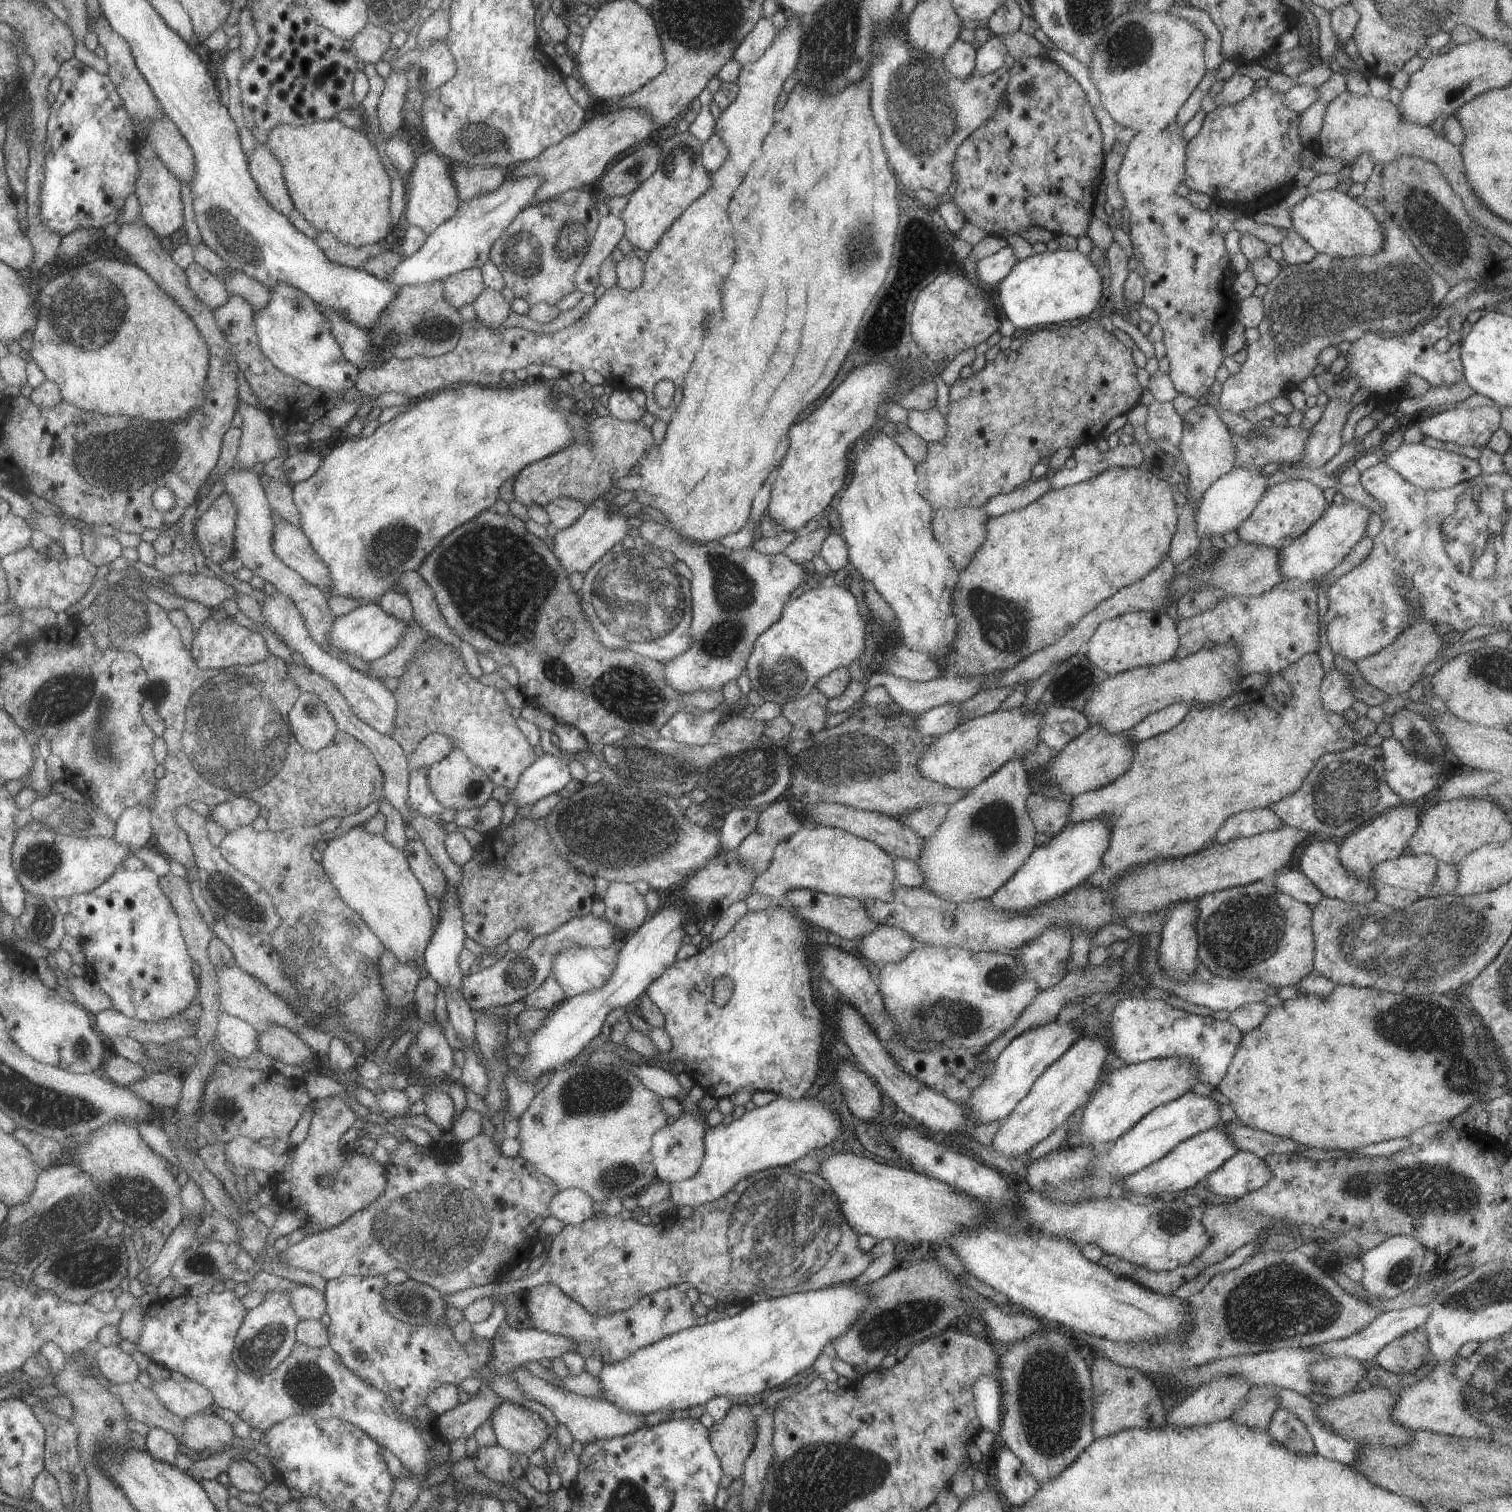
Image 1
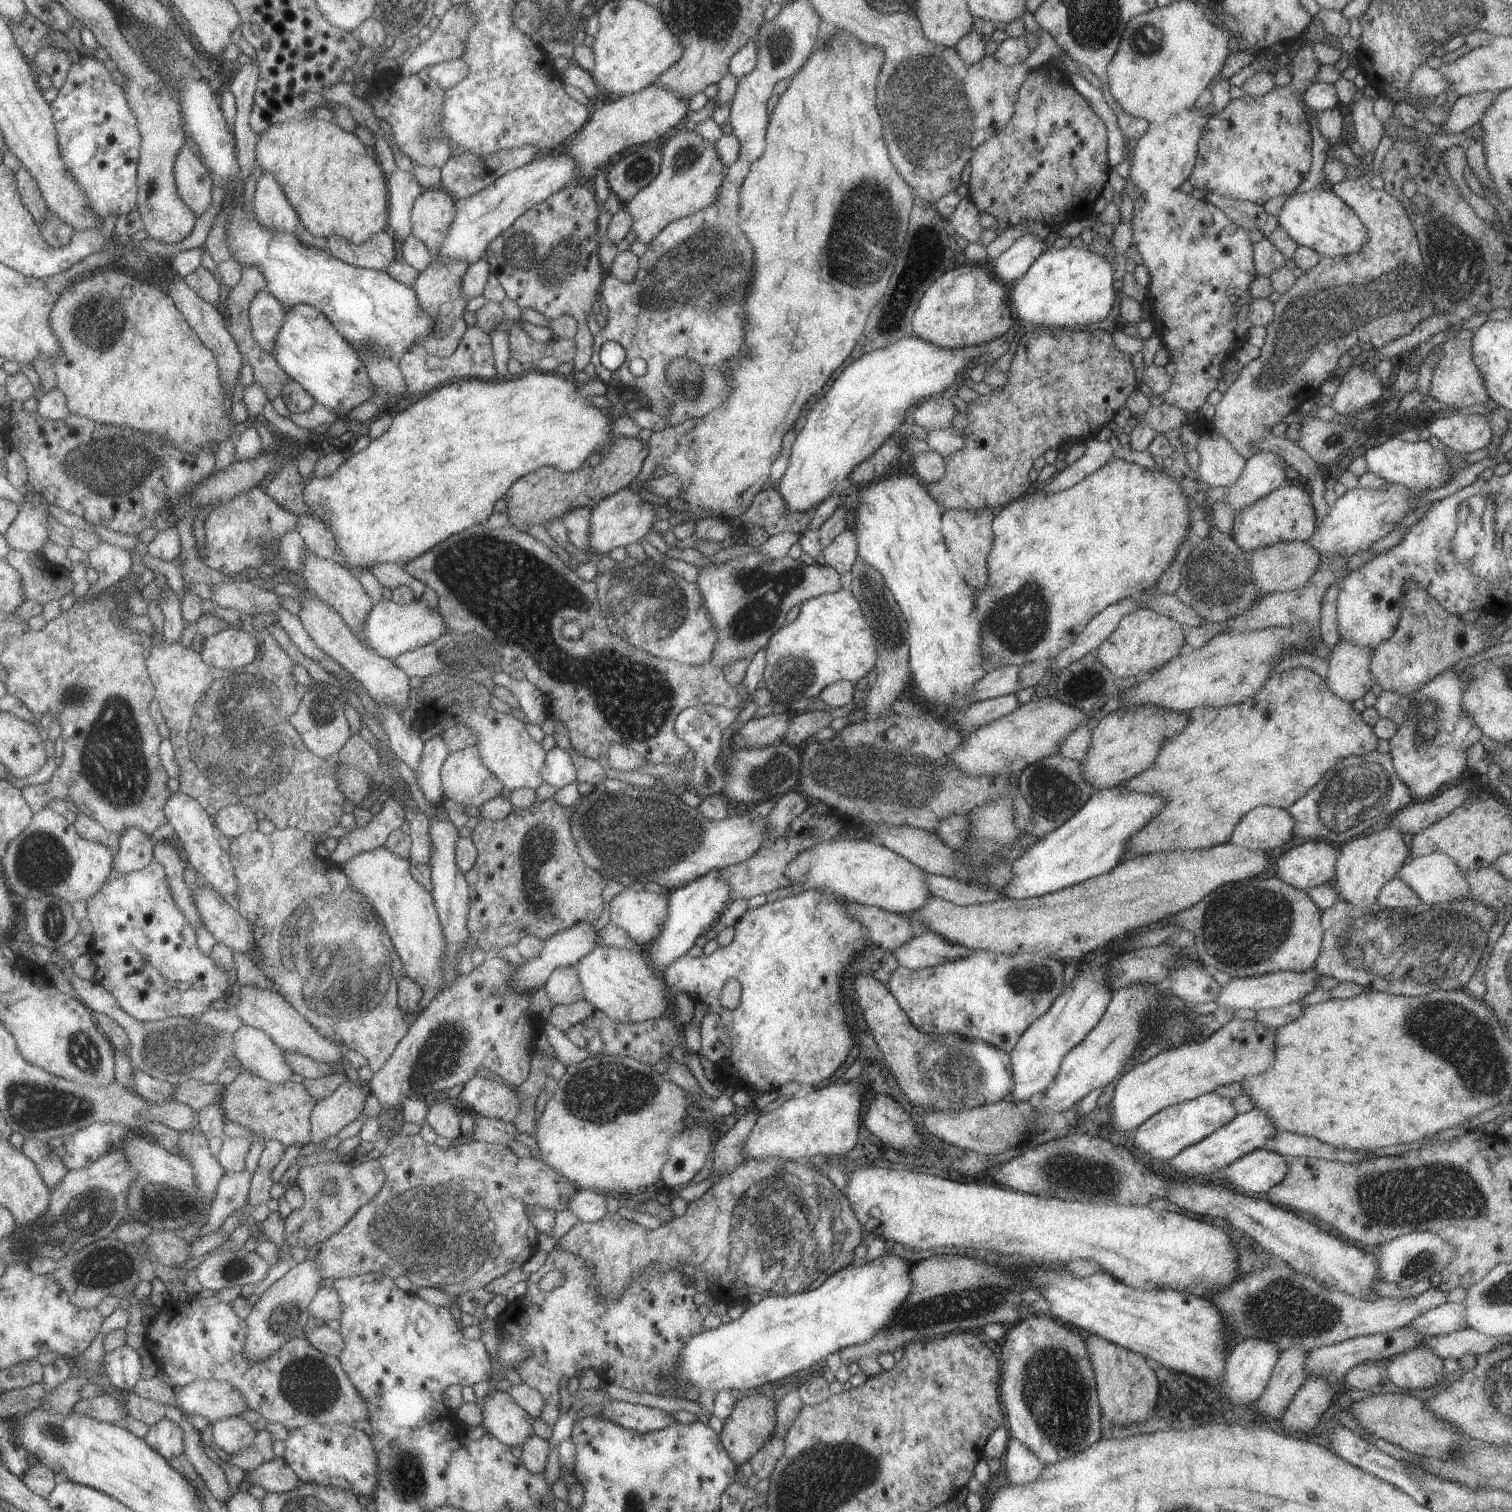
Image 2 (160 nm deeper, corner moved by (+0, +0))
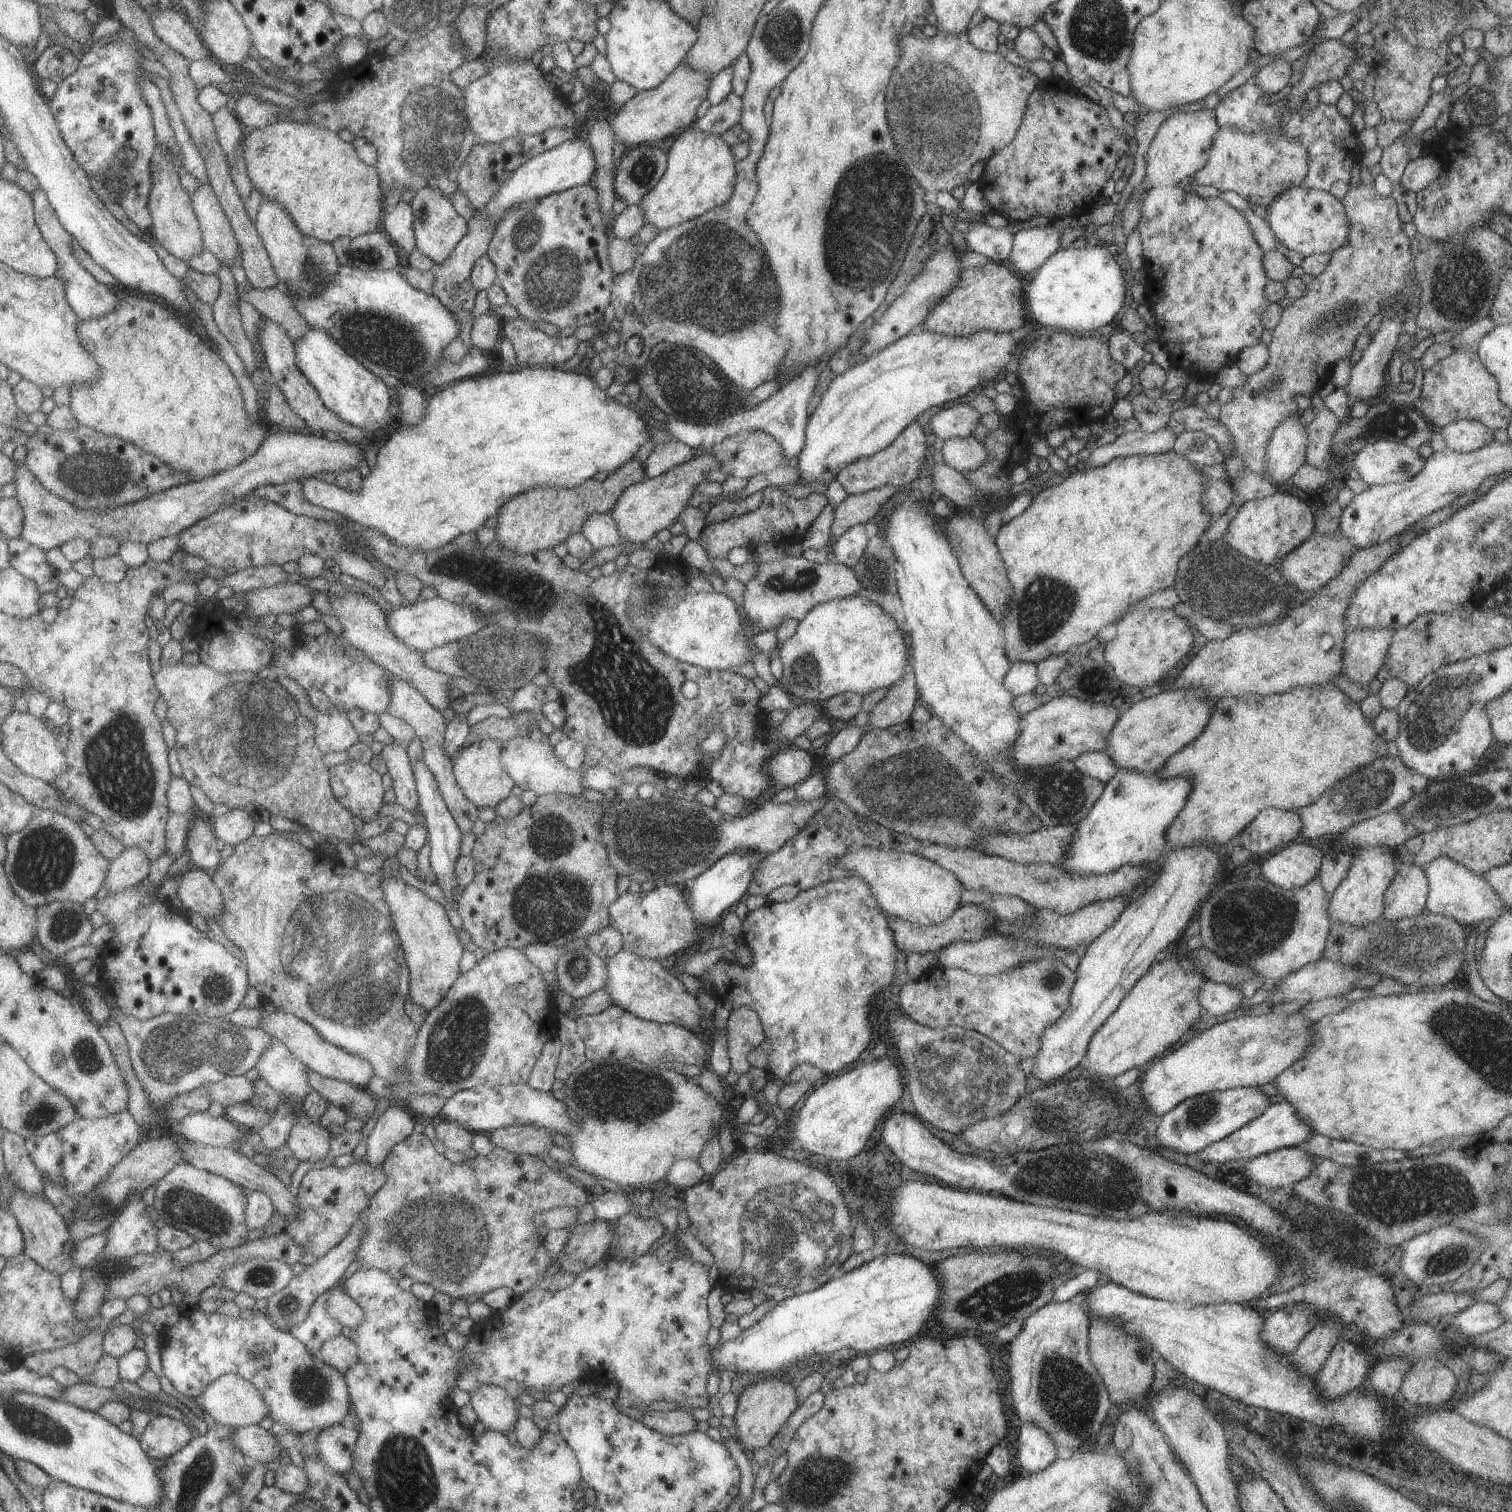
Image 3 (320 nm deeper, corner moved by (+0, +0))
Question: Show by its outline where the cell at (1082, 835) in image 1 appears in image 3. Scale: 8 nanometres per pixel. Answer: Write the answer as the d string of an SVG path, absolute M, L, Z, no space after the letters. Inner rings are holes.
M1119 768L1119 771L1105 784L1102 796L1092 810L1076 825L1075 838L1061 867L1079 875L1101 875L1118 870L1125 864L1137 865L1161 860L1162 850L1167 844L1168 827L1184 808L1192 791L1193 780L1187 774L1166 778L1161 777L1158 772L1144 773L1134 769Z

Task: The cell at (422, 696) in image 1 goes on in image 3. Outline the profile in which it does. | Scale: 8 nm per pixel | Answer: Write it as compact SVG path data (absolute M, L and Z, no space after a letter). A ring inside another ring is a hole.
M516 737L505 741L503 749L501 752L502 766L506 769L506 772L512 777L515 784L520 786L524 791L534 791L537 796L549 795L552 793L562 793L565 795L570 795L573 797L582 798L584 790L590 789L585 788L583 785L583 780L588 780L587 776L590 773L584 773L580 769L569 769L557 756L555 753L555 748L542 741L535 742L530 737Z

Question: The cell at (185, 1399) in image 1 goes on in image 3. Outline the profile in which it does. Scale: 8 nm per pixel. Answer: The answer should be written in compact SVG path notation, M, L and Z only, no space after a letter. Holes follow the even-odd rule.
M228 1373L219 1376L209 1384L200 1398L197 1398L204 1412L210 1414L216 1423L231 1427L258 1425L261 1420L269 1416L269 1408L260 1390L249 1380L239 1374Z

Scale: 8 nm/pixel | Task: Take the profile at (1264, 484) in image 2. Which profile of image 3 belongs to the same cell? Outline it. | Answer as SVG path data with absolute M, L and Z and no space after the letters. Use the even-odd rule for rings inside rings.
M1302 412L1287 416L1274 429L1267 448L1269 480L1276 488L1305 463L1309 436L1302 423Z

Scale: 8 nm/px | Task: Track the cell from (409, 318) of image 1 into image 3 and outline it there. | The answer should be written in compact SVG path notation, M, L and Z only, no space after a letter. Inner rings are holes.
M480 207L468 221L468 228L464 238L456 245L456 248L454 248L445 262L433 269L435 283L432 294L437 299L440 299L440 302L445 304L445 307L449 308L458 317L458 322L461 324L459 335L451 341L443 353L443 358L448 362L456 364L462 362L462 359L473 347L471 343L471 332L475 317L472 316L472 310L474 310L474 300L476 300L478 290L472 282L471 272L474 264L476 264L477 258L487 254L496 227L495 220L491 219L491 216Z

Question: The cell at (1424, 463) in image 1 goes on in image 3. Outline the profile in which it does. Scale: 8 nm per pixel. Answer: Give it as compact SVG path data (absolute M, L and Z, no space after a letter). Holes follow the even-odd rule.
M1386 439L1368 443L1354 455L1354 468L1367 485L1404 482L1416 476L1424 463L1417 450Z

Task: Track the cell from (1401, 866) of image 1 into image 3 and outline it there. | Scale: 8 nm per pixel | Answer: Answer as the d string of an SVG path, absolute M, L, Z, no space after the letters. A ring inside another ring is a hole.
M1448 857L1434 859L1425 869L1429 882L1426 910L1437 915L1452 917L1470 931L1480 922L1495 922L1506 912L1506 903L1498 896L1492 885L1482 875L1468 870L1464 865Z

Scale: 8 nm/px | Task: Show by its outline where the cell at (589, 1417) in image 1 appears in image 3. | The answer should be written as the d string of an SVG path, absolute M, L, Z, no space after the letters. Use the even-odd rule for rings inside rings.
M680 1408L669 1412L646 1412L639 1420L648 1428L665 1433L666 1435L687 1435L698 1430L697 1420L687 1408Z

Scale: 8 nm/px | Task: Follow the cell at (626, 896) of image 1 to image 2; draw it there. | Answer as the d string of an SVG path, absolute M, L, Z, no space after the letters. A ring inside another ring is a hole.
M626 890L610 901L611 921L644 950L661 933L669 914L669 891Z

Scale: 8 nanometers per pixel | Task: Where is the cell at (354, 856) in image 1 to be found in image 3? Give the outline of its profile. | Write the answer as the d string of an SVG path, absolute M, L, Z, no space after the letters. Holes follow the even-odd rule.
M400 876L385 879L382 888L409 966L409 998L414 1004L423 1006L430 1012L442 1002L460 976L459 964L464 954L463 944L446 916L444 907L430 899L426 893L408 885Z

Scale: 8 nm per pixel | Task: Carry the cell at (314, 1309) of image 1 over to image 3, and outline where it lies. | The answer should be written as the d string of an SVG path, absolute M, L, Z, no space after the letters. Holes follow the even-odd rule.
M340 1286L332 1288L330 1292L328 1314L339 1320L345 1327L358 1328L364 1322L365 1310L357 1300L354 1300L354 1297L344 1293Z

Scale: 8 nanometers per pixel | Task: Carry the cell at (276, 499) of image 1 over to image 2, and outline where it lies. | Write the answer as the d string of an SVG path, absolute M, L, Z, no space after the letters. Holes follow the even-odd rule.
M301 514L297 517L299 524L296 531L301 534L309 552L320 558L340 563L344 567L347 564L347 558L338 546L334 533L314 516Z

